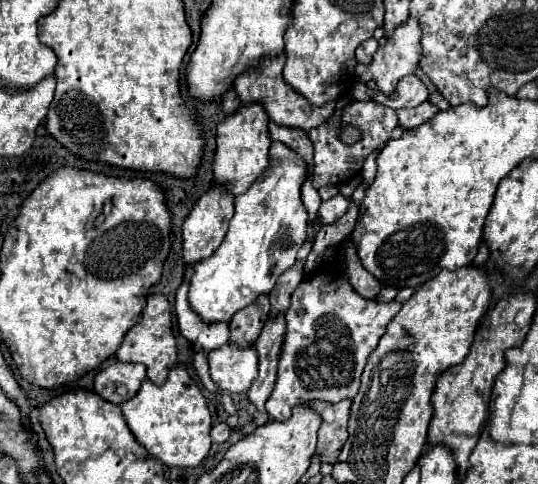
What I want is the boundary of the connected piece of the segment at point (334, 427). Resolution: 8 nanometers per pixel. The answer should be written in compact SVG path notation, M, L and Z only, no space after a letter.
M310 401L308 405L322 413L322 425L318 431L318 447L316 453L320 455L322 463L336 463L340 449L348 437L348 413L352 401L340 401L336 405L328 405L326 401Z

